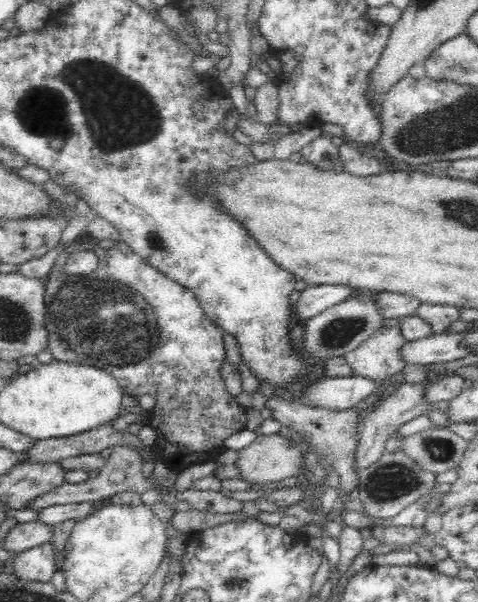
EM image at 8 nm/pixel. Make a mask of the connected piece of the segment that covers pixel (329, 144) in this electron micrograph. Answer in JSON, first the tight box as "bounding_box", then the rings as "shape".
{"bounding_box":[293,134,345,171],"shape":[[[324,134],[301,148],[293,158],[302,158],[305,163],[323,171],[341,171],[345,167],[339,155],[338,141]]]}

